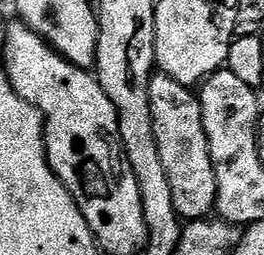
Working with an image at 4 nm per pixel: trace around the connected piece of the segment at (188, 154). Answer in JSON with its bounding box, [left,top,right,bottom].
[149,72,217,222]

